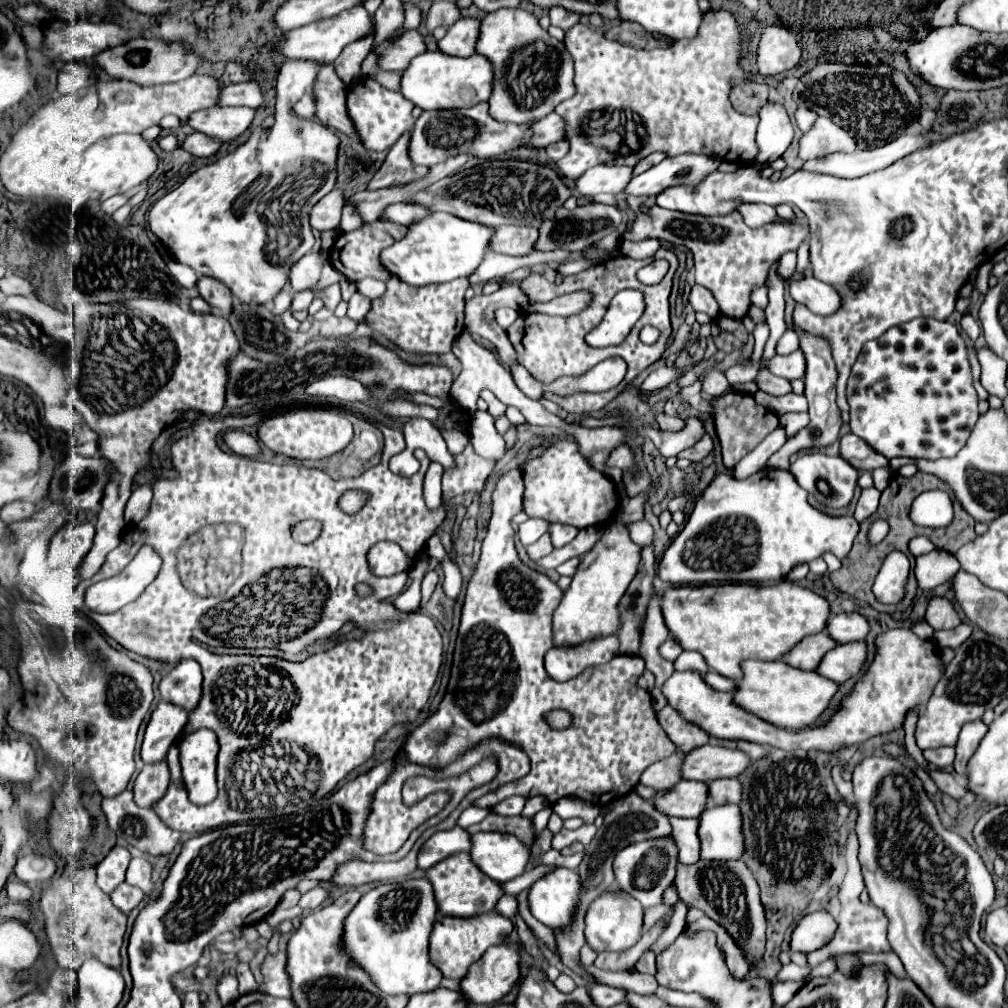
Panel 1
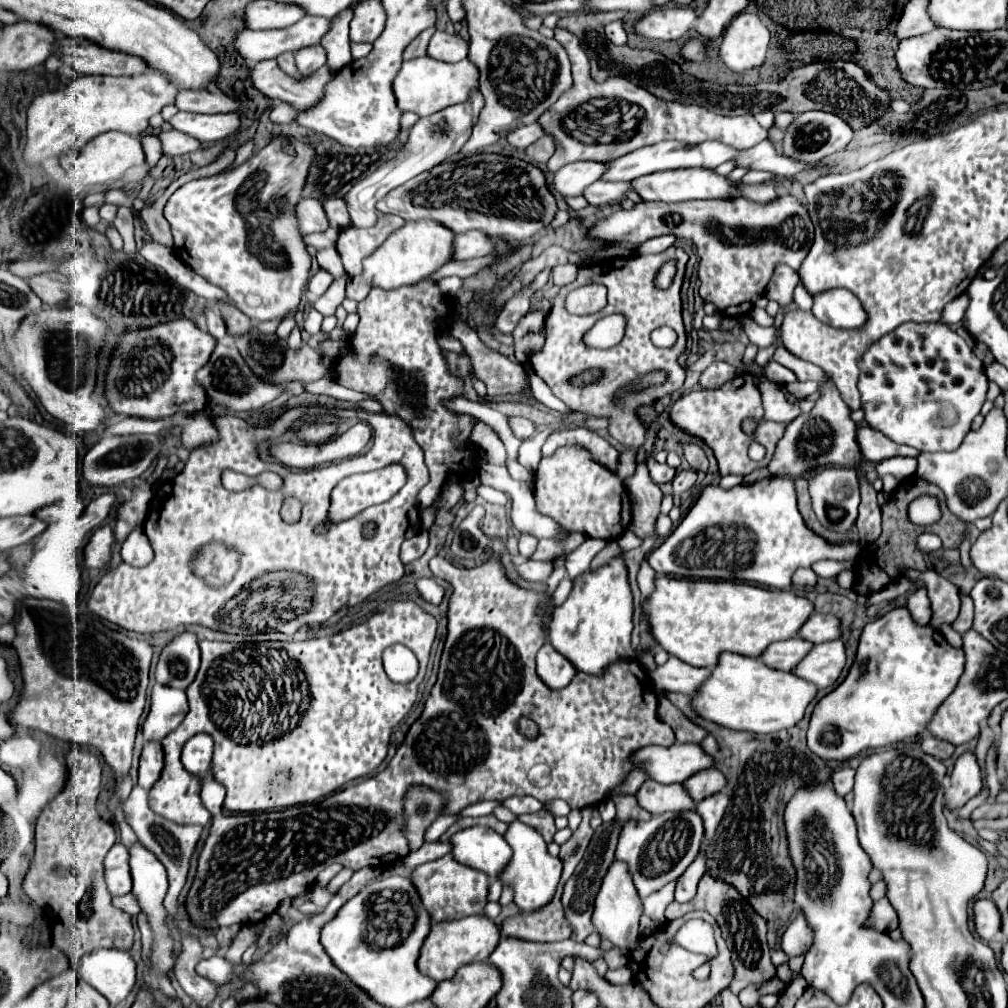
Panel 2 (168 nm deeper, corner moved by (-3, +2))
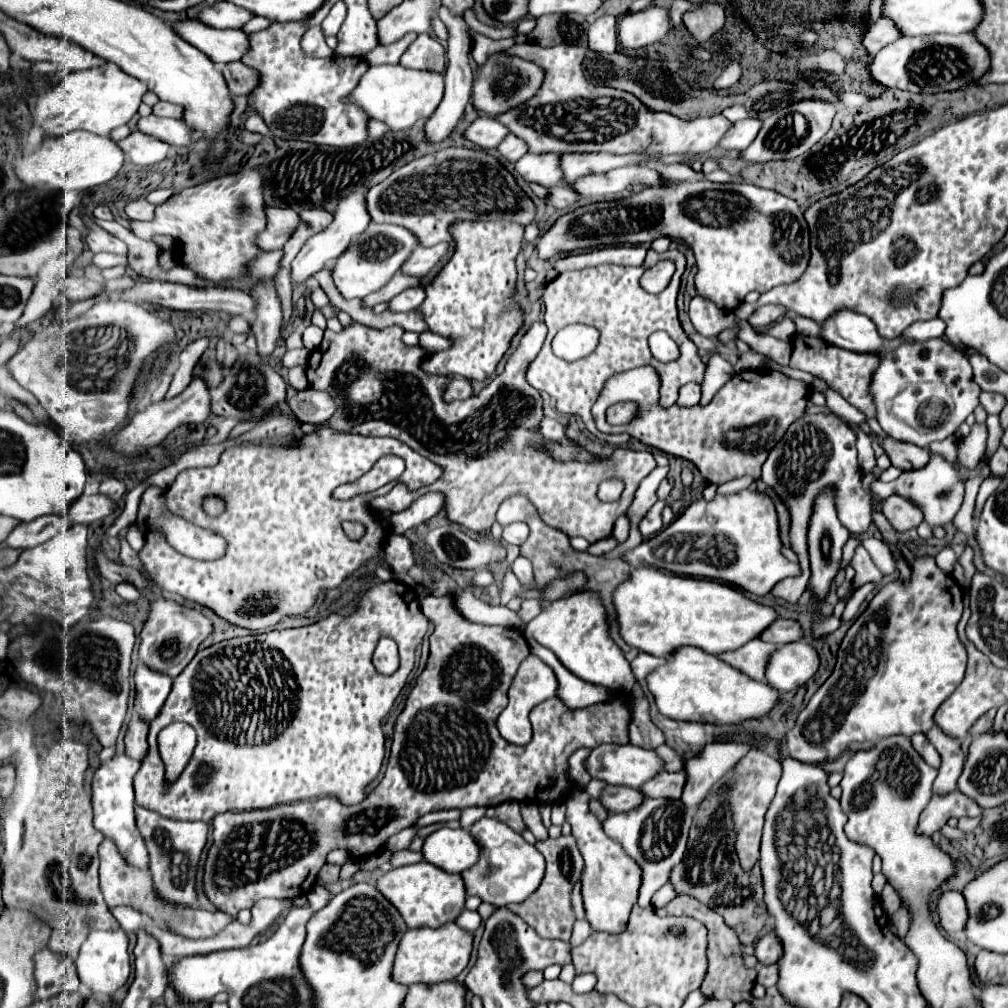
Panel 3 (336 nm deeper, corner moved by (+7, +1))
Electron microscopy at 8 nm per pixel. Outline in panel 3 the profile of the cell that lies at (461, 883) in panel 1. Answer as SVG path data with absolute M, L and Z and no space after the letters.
M429 862L409 864L405 868L393 868L377 880L377 888L385 898L399 908L409 928L439 928L447 922L455 922L457 916L465 910L465 882L461 874L449 874Z

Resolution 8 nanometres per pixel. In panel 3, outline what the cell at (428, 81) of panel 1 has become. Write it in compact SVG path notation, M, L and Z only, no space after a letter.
M401 64L371 66L347 100L361 106L369 118L385 122L391 130L405 130L413 126L415 120L429 118L433 110L441 104L445 94L443 78L445 76L441 72L413 70Z

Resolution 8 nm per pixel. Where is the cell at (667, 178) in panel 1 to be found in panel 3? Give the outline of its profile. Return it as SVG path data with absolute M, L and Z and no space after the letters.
M557 186L557 188L551 188L551 194L549 194L549 200L547 200L547 204L551 204L551 206L555 206L559 212L561 210L569 210L569 208L575 208L577 206L577 202L579 202L579 194L573 190L573 188L569 188L569 186Z

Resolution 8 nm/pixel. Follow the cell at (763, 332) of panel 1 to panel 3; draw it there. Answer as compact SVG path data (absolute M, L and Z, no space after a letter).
M784 318L782 321L774 324L764 334L771 335L781 340L791 340L792 335L796 334L796 326L789 318Z

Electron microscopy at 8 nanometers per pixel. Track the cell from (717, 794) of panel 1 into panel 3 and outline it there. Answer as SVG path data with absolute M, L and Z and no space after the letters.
M661 772L661 776L655 776L649 780L643 788L647 798L669 798L669 800L679 800L683 794L687 782L685 772Z

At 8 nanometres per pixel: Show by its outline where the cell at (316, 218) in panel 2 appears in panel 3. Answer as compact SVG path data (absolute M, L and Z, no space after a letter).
M267 208L267 228L259 236L259 248L263 250L279 250L285 246L289 236L297 230L301 218L291 208Z

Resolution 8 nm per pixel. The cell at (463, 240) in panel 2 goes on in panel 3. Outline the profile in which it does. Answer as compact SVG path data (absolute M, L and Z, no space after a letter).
M447 242L429 246L429 248L419 246L417 252L413 252L413 256L405 262L405 268L401 268L401 270L411 276L425 276L437 262L441 262L447 256L449 248L451 248L451 244L447 244Z

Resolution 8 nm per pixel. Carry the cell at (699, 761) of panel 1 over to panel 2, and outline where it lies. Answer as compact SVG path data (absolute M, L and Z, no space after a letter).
M673 743L671 747L643 747L631 755L631 763L635 769L645 771L649 779L669 785L683 783L697 771L705 767L713 767L713 759L703 753L703 749L695 743Z

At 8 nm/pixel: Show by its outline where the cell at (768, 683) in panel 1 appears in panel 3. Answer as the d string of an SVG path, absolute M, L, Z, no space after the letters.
M679 648L673 660L659 666L647 676L649 690L655 696L663 716L685 722L739 726L745 720L757 720L769 714L779 704L779 692L767 682L757 682L723 662L719 656L701 648Z

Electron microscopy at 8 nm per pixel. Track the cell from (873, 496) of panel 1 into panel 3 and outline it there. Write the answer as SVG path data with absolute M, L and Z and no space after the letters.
M809 414L795 420L781 442L769 452L767 462L763 464L761 480L771 486L787 504L791 512L791 544L795 554L799 556L801 574L793 580L781 580L771 592L787 602L797 602L799 596L807 590L811 576L810 562L807 558L807 522L811 516L813 496L821 492L825 486L837 488L837 514L841 516L841 524L853 532L853 536L861 536L871 526L871 496L863 490L861 468L857 464L857 434L851 426L835 416L835 414Z

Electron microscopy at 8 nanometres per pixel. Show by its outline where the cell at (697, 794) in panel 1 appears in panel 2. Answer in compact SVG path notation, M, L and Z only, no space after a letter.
M647 779L639 791L635 793L637 803L649 811L651 815L659 815L665 811L685 811L693 809L693 799L685 793L685 789L675 783L675 785L661 785L651 779Z

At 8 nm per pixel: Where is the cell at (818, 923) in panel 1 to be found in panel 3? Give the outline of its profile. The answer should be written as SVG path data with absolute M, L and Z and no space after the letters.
M775 932L765 934L757 944L755 944L755 956L759 958L759 964L767 966L767 964L775 964L783 954L783 944L781 940L775 936Z

